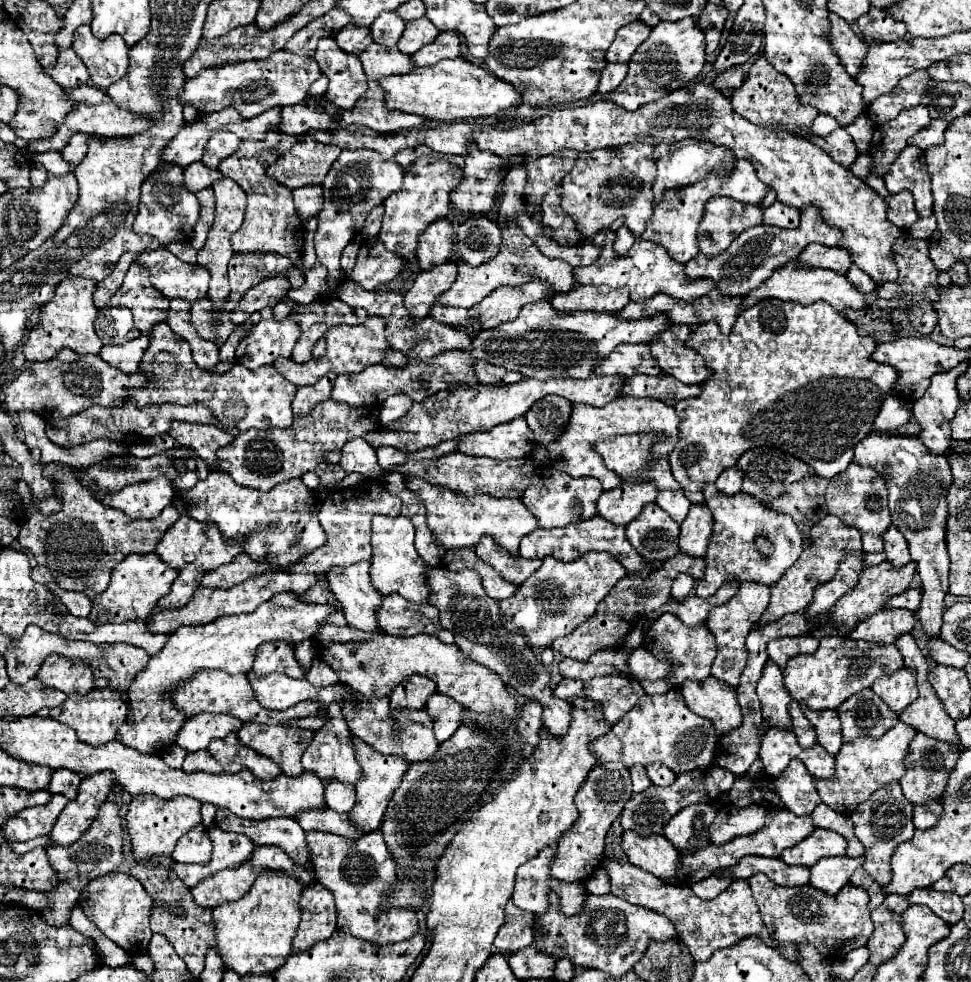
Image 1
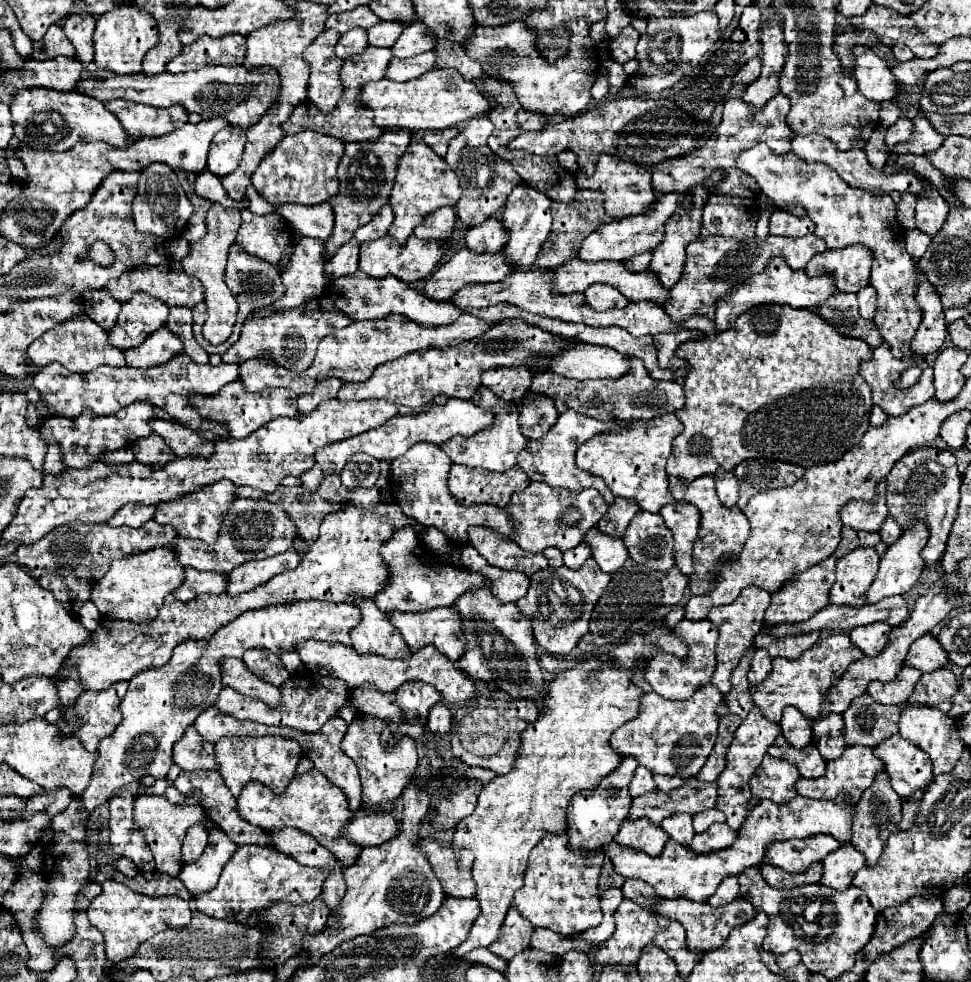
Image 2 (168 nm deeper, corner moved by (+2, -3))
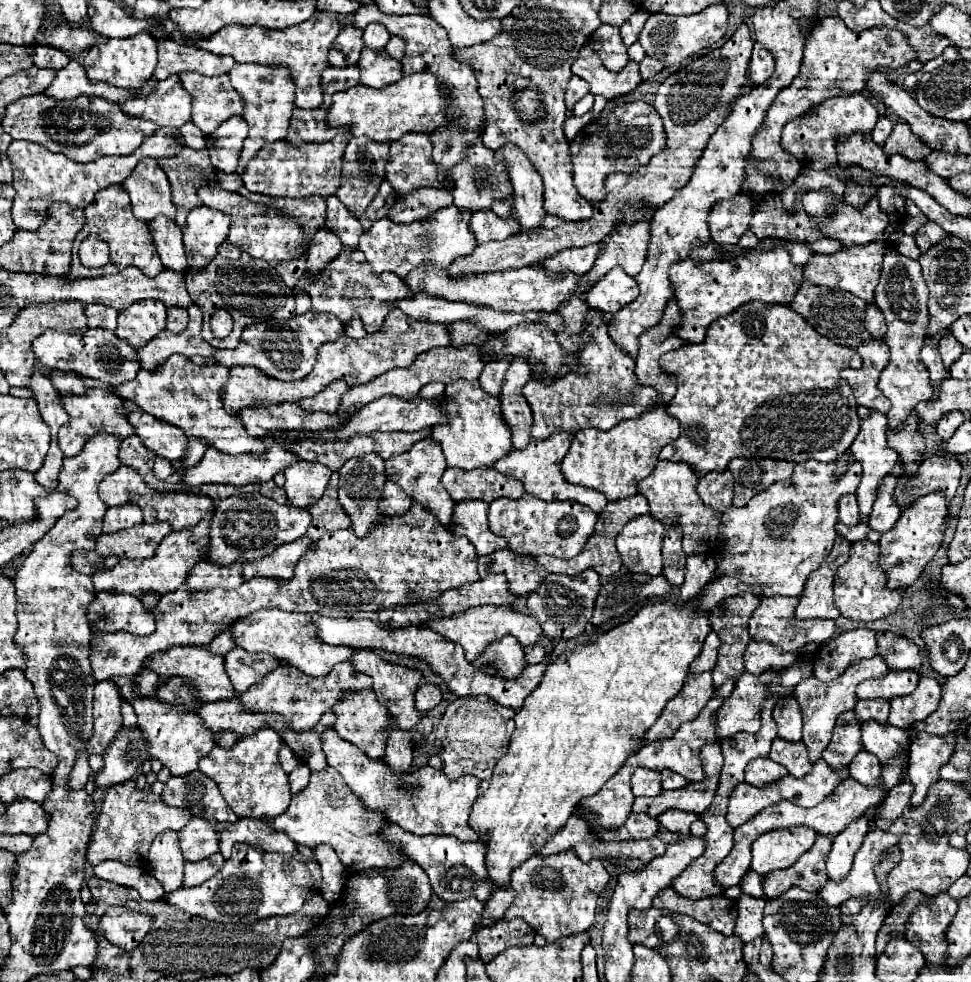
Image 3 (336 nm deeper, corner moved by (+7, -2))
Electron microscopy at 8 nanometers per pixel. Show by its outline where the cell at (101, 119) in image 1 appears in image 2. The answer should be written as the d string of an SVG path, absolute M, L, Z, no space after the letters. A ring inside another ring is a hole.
M117 100L117 118L129 134L129 140L139 140L143 136L161 136L181 128L187 122L187 112L181 106L153 108L129 100Z

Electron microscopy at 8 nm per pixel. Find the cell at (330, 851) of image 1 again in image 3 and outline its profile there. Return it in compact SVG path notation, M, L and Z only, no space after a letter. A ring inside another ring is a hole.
M238 819L236 823L228 823L218 837L220 853L224 859L230 859L230 847L236 843L248 843L272 853L288 853L296 855L296 843L284 833L276 831L260 819Z

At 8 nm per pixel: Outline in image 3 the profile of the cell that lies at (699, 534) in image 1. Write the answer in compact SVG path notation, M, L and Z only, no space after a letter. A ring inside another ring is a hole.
M668 529L664 535L664 545L662 545L662 559L664 559L664 569L662 575L668 579L668 583L680 587L684 583L684 565L686 565L686 555L682 551L682 539L680 539L680 529Z

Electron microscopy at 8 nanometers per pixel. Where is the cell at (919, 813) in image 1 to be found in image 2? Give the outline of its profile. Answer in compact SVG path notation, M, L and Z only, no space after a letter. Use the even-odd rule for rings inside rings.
M915 792L909 800L903 800L903 820L901 820L901 830L909 830L913 826L913 820L919 812L923 792Z

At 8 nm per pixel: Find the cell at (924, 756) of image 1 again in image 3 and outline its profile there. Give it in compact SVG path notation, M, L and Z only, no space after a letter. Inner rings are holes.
M868 721L862 725L862 745L884 765L908 747L908 733L898 727Z

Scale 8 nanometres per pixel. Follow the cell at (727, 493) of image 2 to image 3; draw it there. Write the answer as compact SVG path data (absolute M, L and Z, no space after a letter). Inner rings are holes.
M712 471L704 477L700 477L698 495L704 501L704 505L722 513L724 509L728 509L732 505L732 497L734 497L732 473L730 471L724 471L724 473Z

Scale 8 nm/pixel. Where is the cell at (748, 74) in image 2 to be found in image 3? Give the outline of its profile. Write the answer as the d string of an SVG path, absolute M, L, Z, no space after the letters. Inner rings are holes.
M758 41L754 43L754 51L752 51L752 59L750 59L748 71L750 71L750 79L756 85L764 83L774 73L774 55L768 49L764 49Z

